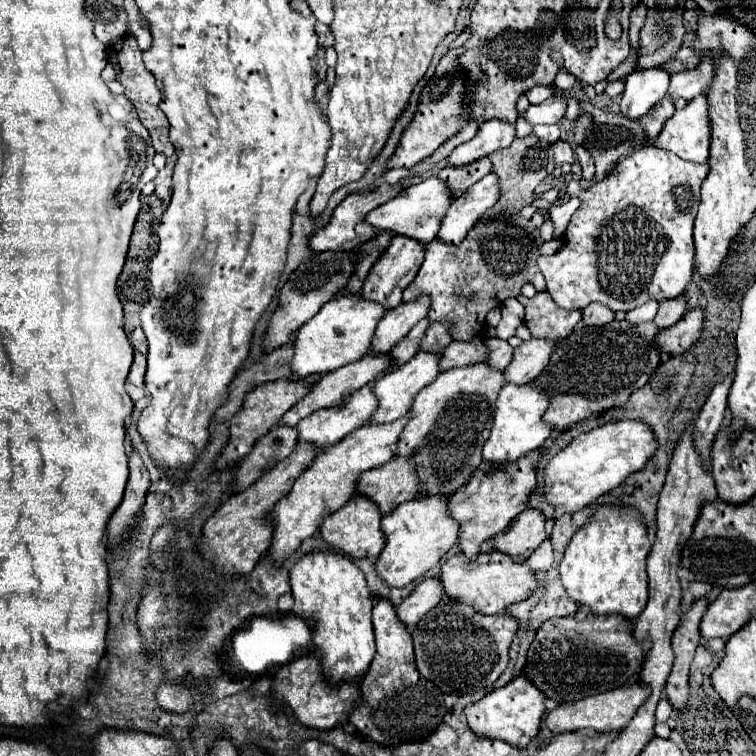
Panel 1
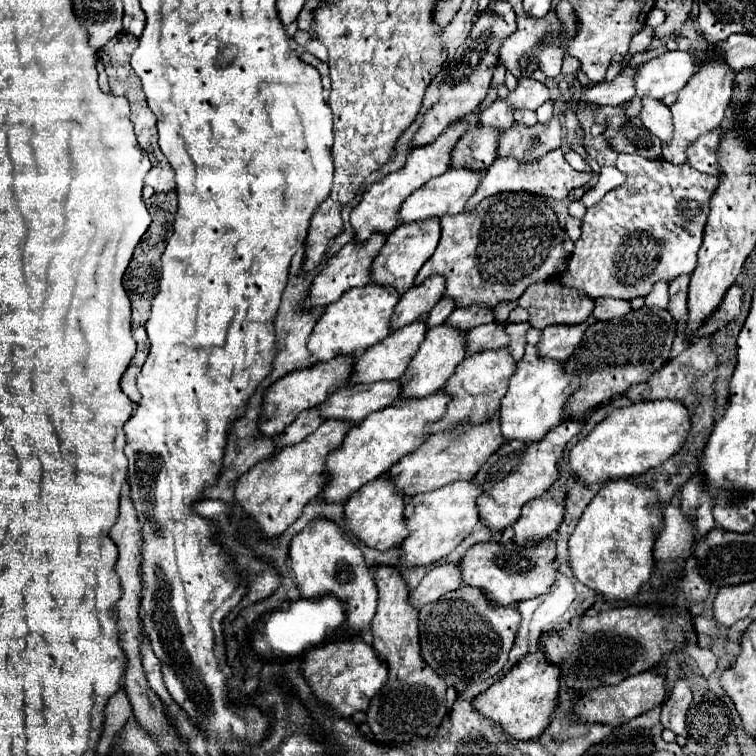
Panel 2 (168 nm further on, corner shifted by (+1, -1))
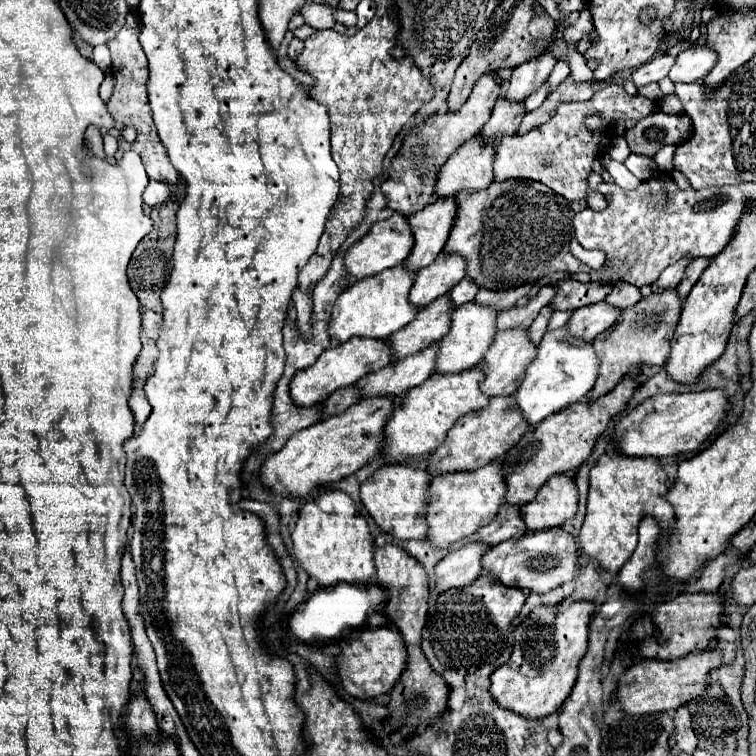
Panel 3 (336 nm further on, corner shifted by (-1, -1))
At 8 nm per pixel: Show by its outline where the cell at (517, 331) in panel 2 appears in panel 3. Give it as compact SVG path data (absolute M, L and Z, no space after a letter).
M545 306L545 308L539 312L539 316L535 318L535 322L529 326L529 336L531 336L531 342L533 342L533 344L539 344L539 342L541 342L543 334L547 332L547 324L549 324L551 316L553 316L551 306Z

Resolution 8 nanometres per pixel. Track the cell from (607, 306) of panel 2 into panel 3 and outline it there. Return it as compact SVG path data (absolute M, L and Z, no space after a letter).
M617 282L613 286L613 292L605 298L605 302L609 302L611 306L615 308L629 308L629 306L635 306L639 300L641 300L641 292L637 286L631 286L629 282Z

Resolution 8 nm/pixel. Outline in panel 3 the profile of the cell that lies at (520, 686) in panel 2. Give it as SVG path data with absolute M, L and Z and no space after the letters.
M573 600L567 606L537 606L513 630L513 652L507 664L491 674L491 694L499 706L525 718L541 720L557 712L577 680L579 660L587 652L589 622L595 602Z

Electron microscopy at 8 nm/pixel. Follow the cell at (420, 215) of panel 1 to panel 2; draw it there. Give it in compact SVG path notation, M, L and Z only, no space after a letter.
M449 168L445 174L429 180L425 186L415 190L399 208L399 224L407 222L419 222L419 220L429 220L429 218L443 218L443 216L453 216L461 214L465 202L473 196L481 182L483 174L467 168Z

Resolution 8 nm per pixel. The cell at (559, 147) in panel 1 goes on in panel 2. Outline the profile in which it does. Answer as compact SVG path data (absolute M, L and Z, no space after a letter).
M557 150L545 154L541 160L533 162L533 164L521 164L513 158L497 158L491 164L491 168L485 170L477 192L465 204L465 212L473 212L483 198L489 198L489 196L495 196L495 194L501 194L501 192L521 192L523 190L523 192L529 192L529 194L543 194L543 196L553 196L555 200L563 200L573 188L581 188L589 180L591 180L591 174L573 170L567 164L563 152L557 152Z

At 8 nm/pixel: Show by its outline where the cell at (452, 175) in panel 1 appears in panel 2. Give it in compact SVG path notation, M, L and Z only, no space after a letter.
M473 128L461 136L451 152L451 166L483 172L497 158L497 130Z

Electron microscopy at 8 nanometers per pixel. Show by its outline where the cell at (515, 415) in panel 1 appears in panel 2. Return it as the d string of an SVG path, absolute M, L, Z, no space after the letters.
M525 346L525 356L519 360L519 366L509 380L509 390L501 398L499 424L503 438L507 442L521 440L525 444L543 440L551 428L561 424L563 404L577 388L579 388L579 378L565 374L561 362L541 358L535 346L531 346L529 350Z

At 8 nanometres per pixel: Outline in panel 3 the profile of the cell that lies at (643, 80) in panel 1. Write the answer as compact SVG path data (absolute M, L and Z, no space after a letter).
M691 46L677 56L669 78L677 82L697 82L711 72L717 62L717 54L709 46Z

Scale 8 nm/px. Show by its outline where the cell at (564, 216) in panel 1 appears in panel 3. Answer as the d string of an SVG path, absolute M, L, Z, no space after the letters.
M629 154L629 158L625 160L625 166L639 180L647 180L651 178L651 174L659 174L659 166L655 166L653 158L647 158L645 154Z

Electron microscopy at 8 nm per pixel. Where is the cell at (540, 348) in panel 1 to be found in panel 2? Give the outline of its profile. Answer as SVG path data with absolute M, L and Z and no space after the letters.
M587 318L579 326L547 326L541 334L541 340L537 344L537 350L541 356L551 360L565 360L575 350L575 346L581 342L581 336L587 326L595 324L595 318Z

